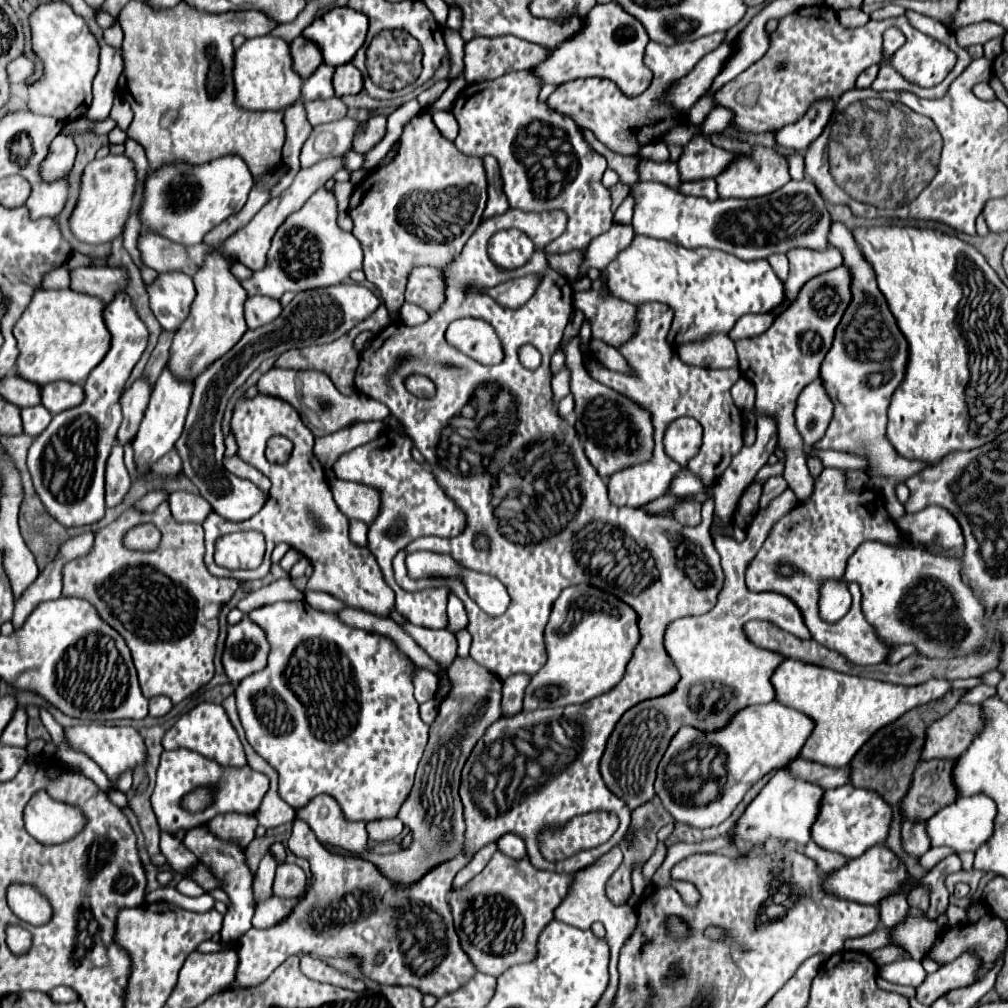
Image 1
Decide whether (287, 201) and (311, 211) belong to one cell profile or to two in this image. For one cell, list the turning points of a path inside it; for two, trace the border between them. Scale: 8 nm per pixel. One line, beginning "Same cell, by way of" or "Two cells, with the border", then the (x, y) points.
Two cells, with the border (272, 238), (275, 236), (280, 224), (283, 224), (283, 221), (288, 216), (291, 216), (291, 213), (298, 211), (315, 191), (325, 186)

